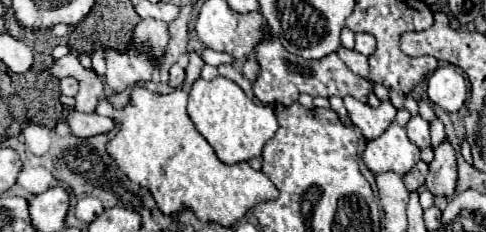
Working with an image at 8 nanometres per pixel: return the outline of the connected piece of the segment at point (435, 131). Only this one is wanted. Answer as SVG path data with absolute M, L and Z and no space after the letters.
M441 120L431 122L431 148L437 148L445 140L445 126Z

